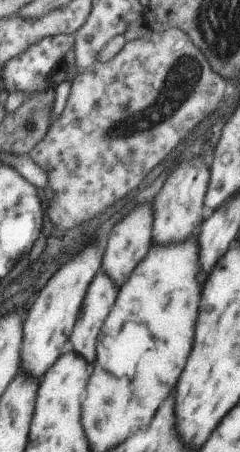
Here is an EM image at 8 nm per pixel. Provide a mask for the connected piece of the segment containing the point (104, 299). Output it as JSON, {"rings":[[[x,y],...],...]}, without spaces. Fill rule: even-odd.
{"rings":[[[106,272],[100,273],[92,289],[88,290],[88,301],[84,301],[84,309],[80,309],[80,321],[75,321],[76,333],[72,333],[69,341],[70,349],[85,357],[85,360],[95,361],[97,356],[97,341],[104,320],[108,317],[118,289],[112,277]]]}

